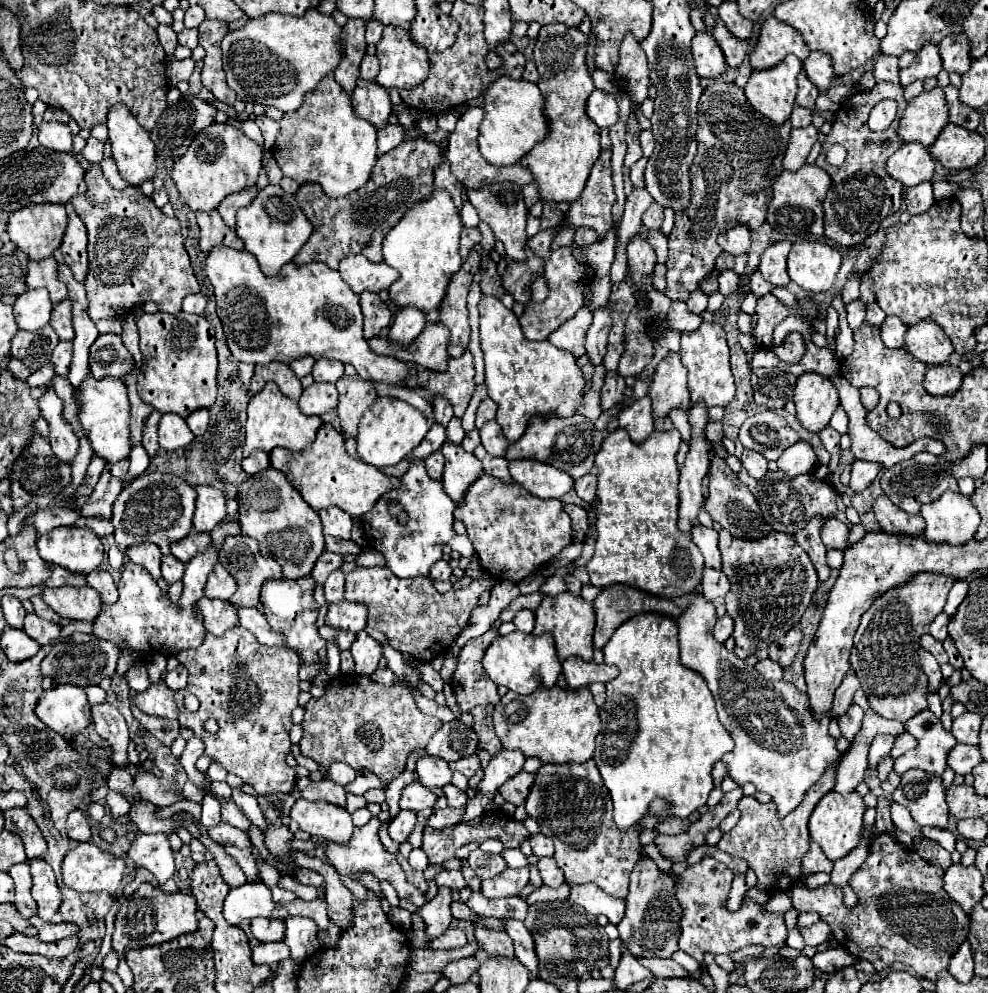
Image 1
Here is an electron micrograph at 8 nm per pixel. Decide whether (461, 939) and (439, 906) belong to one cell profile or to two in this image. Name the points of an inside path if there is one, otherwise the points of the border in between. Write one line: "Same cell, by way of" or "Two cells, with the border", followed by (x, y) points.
Two cells, with the border (429, 942), (441, 936), (450, 925), (454, 924)

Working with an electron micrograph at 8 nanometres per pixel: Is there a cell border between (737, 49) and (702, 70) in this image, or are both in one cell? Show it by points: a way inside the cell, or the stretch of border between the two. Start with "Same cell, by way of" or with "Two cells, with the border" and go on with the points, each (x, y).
Two cells, with the border (710, 33), (723, 51), (728, 68)

